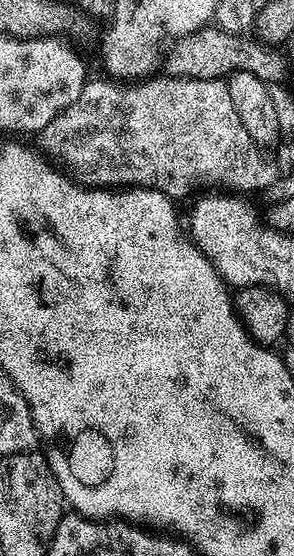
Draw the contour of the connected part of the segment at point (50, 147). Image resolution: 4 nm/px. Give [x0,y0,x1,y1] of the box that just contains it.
[39,76,269,200]

